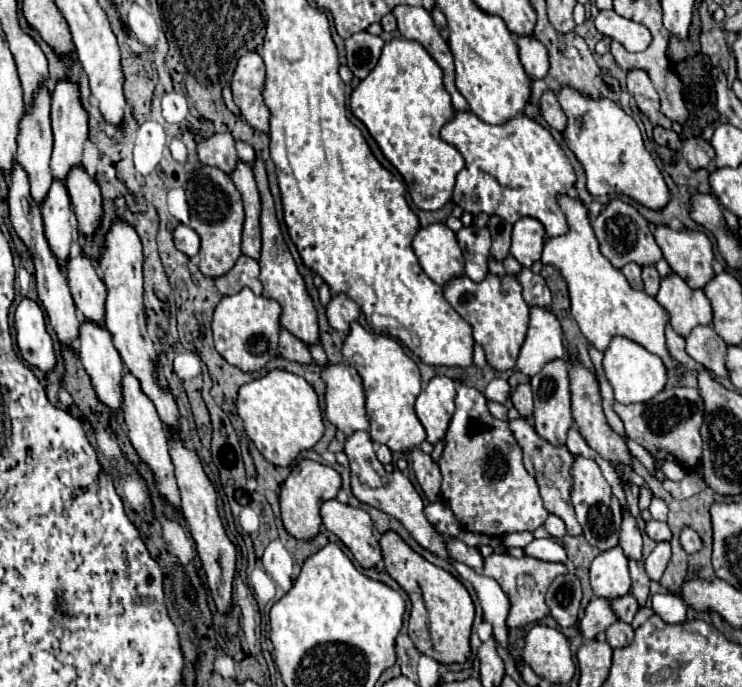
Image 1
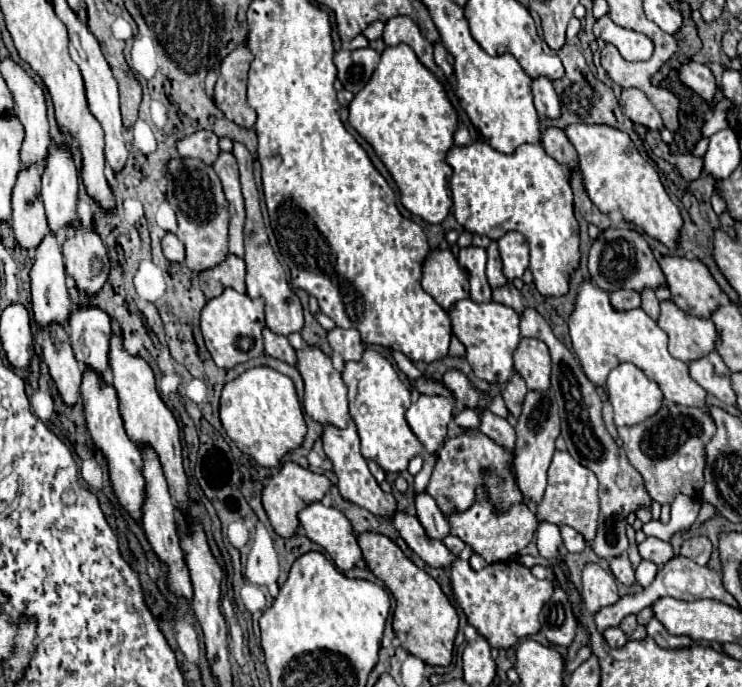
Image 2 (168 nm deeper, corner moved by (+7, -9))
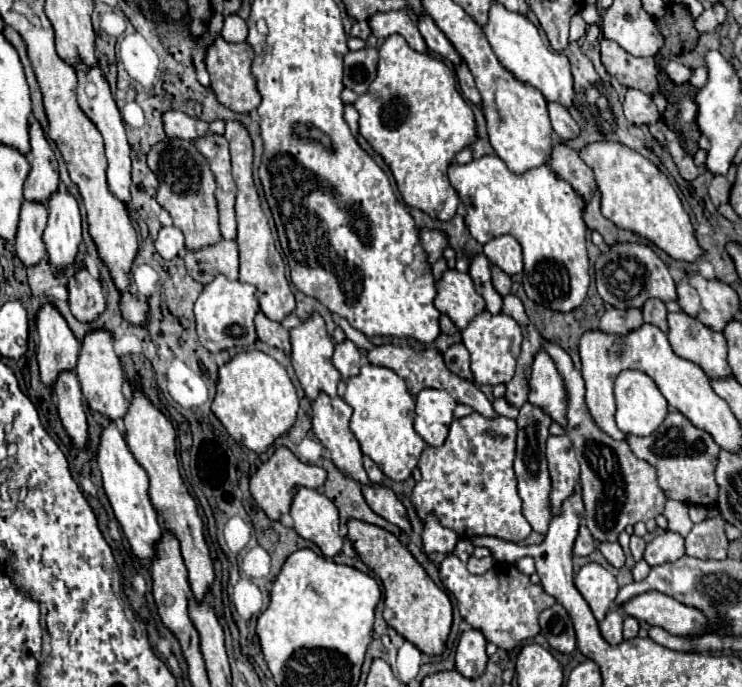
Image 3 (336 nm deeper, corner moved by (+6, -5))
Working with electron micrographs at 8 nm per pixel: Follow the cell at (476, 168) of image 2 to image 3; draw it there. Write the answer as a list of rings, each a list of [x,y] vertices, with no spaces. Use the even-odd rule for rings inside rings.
[[[486,155],[482,159],[474,159],[470,165],[450,165],[448,177],[466,209],[464,221],[480,245],[498,235],[512,235],[520,243],[524,255],[522,285],[528,299],[558,313],[568,313],[582,305],[590,285],[586,225],[582,219],[584,201],[574,193],[574,189],[570,189],[570,185],[566,185],[566,181],[558,181],[554,177],[550,165],[540,165],[526,171],[524,175],[514,175],[498,155]]]

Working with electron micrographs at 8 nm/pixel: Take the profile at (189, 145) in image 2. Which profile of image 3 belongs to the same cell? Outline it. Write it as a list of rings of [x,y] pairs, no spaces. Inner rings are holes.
[[[164,111],[162,123],[164,123],[164,131],[168,137],[182,137],[186,141],[194,141],[208,133],[206,121],[190,117],[182,111]]]

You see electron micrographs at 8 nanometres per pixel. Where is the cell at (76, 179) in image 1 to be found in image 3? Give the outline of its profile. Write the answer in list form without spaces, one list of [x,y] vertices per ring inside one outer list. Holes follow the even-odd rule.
[[[80,269],[68,281],[68,291],[70,291],[70,299],[68,299],[70,311],[78,321],[92,323],[104,313],[106,297],[102,283],[94,279],[86,269]]]

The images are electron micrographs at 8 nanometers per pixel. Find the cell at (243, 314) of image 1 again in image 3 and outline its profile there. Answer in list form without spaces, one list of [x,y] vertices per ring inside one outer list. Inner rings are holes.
[[[216,275],[208,285],[204,285],[200,297],[194,303],[196,315],[196,331],[200,343],[208,351],[222,351],[232,347],[252,347],[256,341],[254,315],[258,313],[258,301],[254,297],[254,287],[240,281],[230,281],[224,275]]]

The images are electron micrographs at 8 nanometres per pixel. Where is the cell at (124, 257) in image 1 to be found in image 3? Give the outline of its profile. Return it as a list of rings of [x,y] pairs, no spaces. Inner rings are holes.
[[[136,389],[132,395],[132,405],[124,417],[126,425],[126,443],[134,455],[134,459],[140,463],[140,467],[148,473],[150,487],[148,487],[148,497],[162,521],[164,531],[174,535],[180,543],[182,559],[188,569],[188,583],[192,587],[194,599],[200,603],[212,589],[214,583],[214,567],[212,559],[204,541],[204,525],[198,515],[196,503],[192,495],[188,493],[180,469],[178,469],[178,457],[176,457],[176,431],[166,419],[142,393],[142,389]]]

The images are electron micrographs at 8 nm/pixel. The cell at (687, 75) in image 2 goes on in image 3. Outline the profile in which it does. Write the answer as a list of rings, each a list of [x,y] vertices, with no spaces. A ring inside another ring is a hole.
[[[668,61],[666,65],[664,65],[664,71],[666,71],[666,75],[674,81],[674,83],[686,83],[688,79],[690,79],[690,75],[692,75],[692,69],[688,69],[688,67],[684,67],[684,65],[680,65],[678,61]]]

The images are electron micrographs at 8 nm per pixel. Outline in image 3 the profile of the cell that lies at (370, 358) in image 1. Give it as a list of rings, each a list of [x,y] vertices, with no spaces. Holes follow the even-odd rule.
[[[364,363],[360,375],[352,377],[346,383],[344,401],[354,411],[350,419],[350,429],[358,439],[362,453],[368,455],[388,479],[392,481],[408,479],[414,467],[418,465],[426,441],[422,441],[422,437],[418,437],[414,429],[414,419],[416,419],[414,399],[408,393],[404,379],[398,377],[392,369]]]

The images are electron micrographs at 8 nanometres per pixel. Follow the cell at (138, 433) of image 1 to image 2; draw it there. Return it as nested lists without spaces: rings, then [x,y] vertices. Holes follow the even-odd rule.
[[[151,445],[143,447],[143,469],[141,469],[141,473],[143,473],[143,479],[145,479],[145,503],[141,507],[141,513],[143,513],[141,523],[143,523],[145,535],[147,535],[153,551],[157,553],[157,557],[169,569],[167,577],[169,577],[171,591],[175,591],[177,595],[183,595],[183,597],[191,599],[193,597],[193,587],[191,587],[189,569],[187,569],[187,563],[185,563],[185,553],[183,553],[183,549],[179,545],[179,535],[177,535],[177,525],[175,525],[175,503],[171,501],[169,487],[167,487],[167,481],[165,481],[159,457],[153,451]]]

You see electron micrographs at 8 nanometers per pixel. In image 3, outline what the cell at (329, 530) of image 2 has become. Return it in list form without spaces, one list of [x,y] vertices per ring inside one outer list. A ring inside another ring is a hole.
[[[300,487],[292,497],[290,517],[294,531],[320,547],[326,557],[334,557],[342,549],[342,537],[338,535],[338,509],[330,505],[330,499],[316,489]]]

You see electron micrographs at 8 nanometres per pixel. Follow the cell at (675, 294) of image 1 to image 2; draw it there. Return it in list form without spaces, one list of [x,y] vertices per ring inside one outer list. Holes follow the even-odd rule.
[[[661,301],[661,315],[659,315],[659,327],[669,335],[669,353],[679,359],[679,361],[693,361],[697,357],[703,357],[705,353],[715,349],[715,325],[711,319],[703,319],[703,317],[695,317],[685,313],[683,309],[679,309],[673,301]]]

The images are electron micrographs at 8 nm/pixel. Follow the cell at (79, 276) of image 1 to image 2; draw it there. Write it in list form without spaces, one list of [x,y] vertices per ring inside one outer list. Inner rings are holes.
[[[97,305],[73,307],[67,329],[77,361],[87,363],[89,367],[97,369],[97,373],[105,375],[105,369],[109,365],[107,361],[111,333],[109,315]]]

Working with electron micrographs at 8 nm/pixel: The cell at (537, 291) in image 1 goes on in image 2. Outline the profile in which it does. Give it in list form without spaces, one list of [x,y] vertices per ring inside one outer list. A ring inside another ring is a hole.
[[[525,307],[521,313],[521,335],[537,337],[547,343],[551,351],[553,371],[551,371],[551,389],[555,391],[561,415],[561,437],[567,443],[569,455],[581,465],[589,467],[599,479],[599,499],[601,499],[601,525],[597,529],[597,537],[593,541],[593,551],[603,559],[619,557],[627,551],[629,541],[625,535],[627,515],[635,511],[639,505],[651,505],[651,497],[643,487],[643,477],[629,465],[627,455],[621,447],[615,445],[611,435],[605,431],[605,423],[601,419],[601,399],[595,391],[595,385],[585,377],[581,363],[573,357],[573,353],[553,335],[551,327],[543,319],[541,313],[533,307]]]

